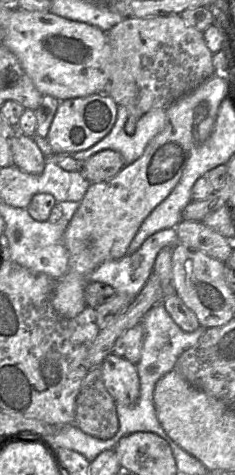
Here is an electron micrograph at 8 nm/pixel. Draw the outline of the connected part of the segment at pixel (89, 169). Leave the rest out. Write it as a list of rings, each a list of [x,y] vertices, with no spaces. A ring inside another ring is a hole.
[[[106,149],[81,162],[79,171],[90,183],[98,183],[112,179],[125,166],[124,158],[119,152]]]

